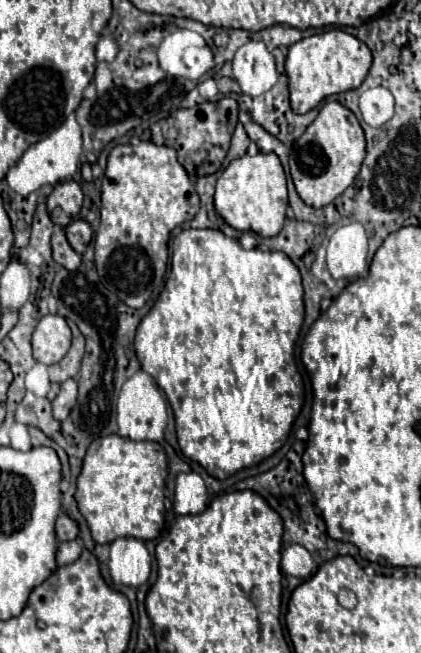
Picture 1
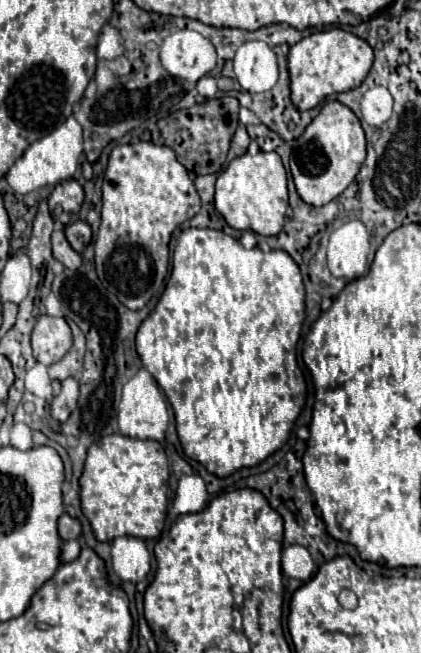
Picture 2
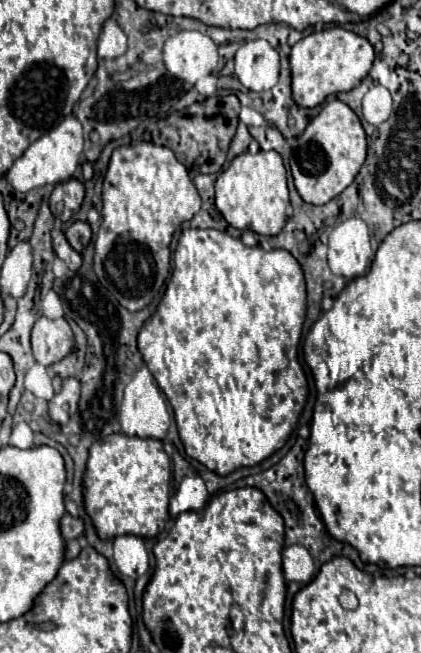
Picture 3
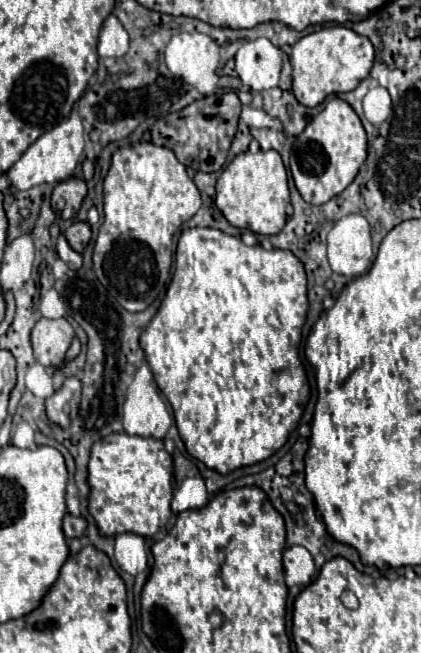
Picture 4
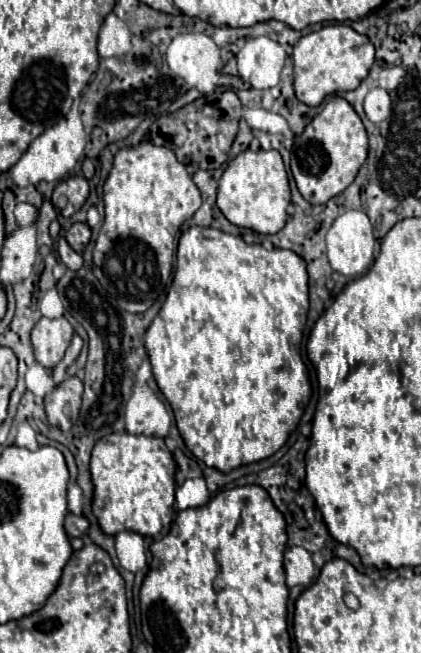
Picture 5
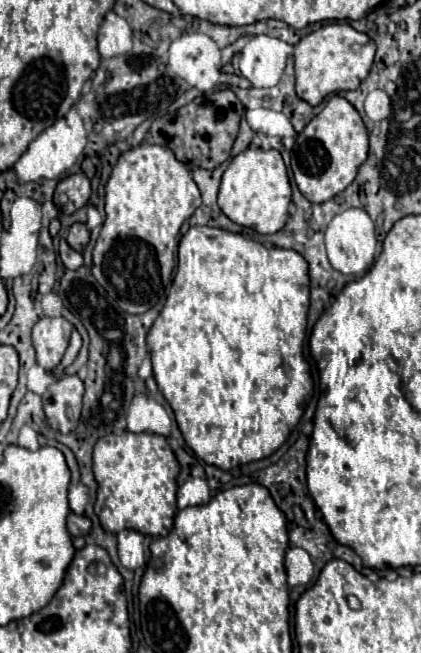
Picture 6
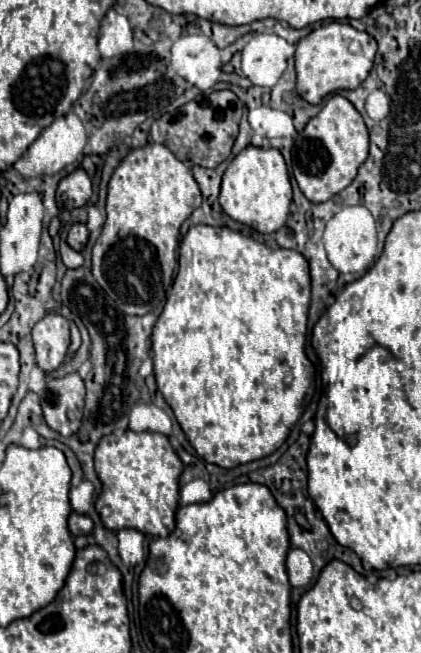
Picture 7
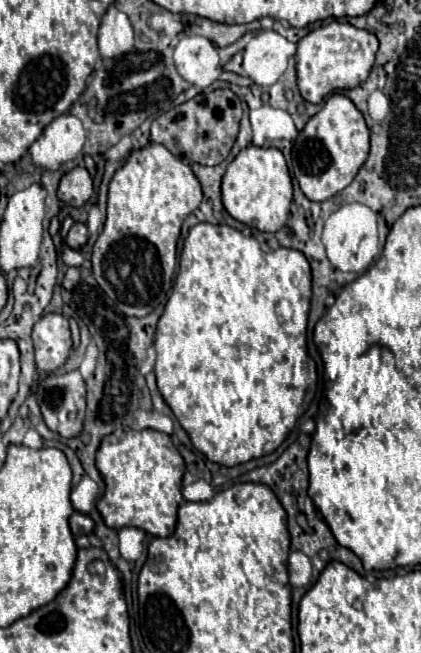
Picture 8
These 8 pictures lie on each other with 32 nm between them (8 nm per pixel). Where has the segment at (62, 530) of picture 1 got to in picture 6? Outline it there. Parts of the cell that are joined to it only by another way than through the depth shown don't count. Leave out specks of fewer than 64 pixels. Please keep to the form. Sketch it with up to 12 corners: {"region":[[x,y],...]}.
{"region":[[68,514],[70,536],[82,536],[92,522],[86,516]]}

